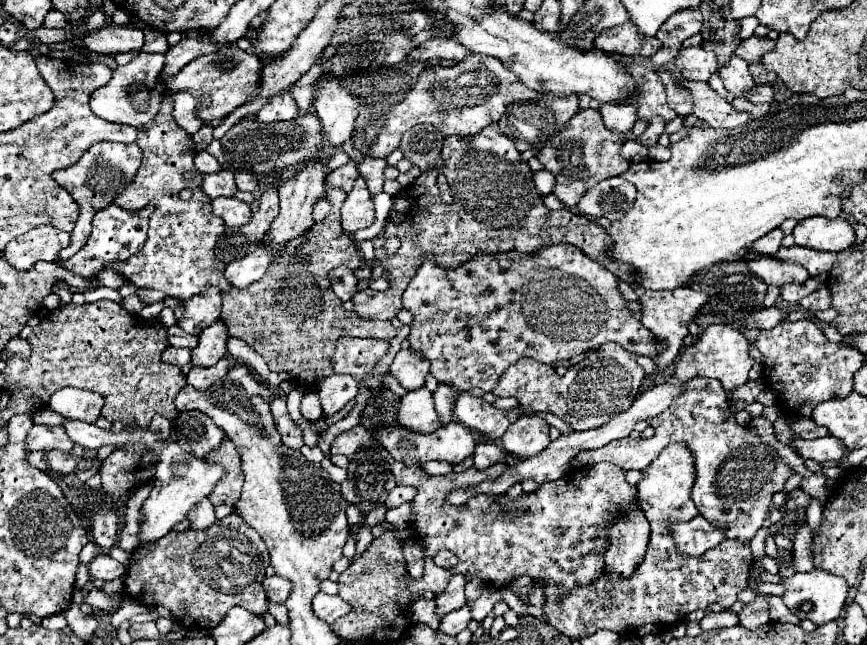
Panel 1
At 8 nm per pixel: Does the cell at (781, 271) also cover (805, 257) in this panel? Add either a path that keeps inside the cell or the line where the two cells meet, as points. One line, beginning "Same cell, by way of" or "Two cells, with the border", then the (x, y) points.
Two cells, with the border (769, 255), (769, 257), (777, 258), (782, 262), (790, 261), (799, 264), (801, 267), (804, 267), (808, 271), (809, 277)

